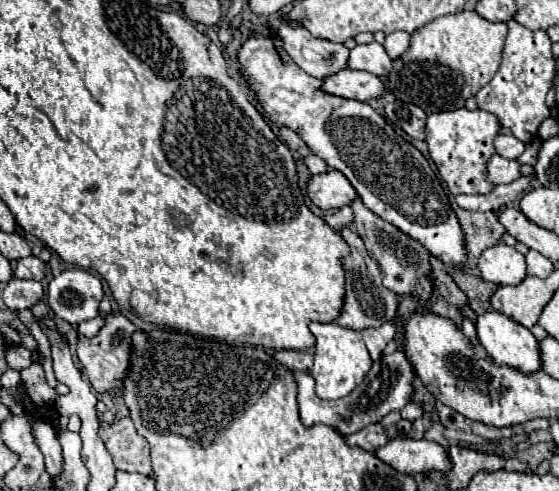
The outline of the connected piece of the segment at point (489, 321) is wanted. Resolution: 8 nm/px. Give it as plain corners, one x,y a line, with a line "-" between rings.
486,311
486,313
478,315
476,333
478,333
478,341
482,343
482,347
486,349
486,353
494,361
498,361
498,365
508,365
508,367
520,369
524,373
532,373
536,369
540,369
540,353
538,353
538,341
536,341
536,337
526,327
518,325
514,319
506,317
504,313

